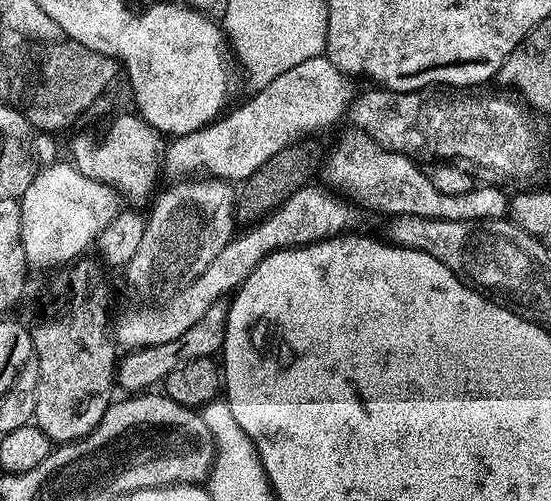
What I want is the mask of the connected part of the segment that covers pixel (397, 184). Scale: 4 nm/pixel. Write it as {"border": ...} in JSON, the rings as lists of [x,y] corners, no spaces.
{"border":[[[349,129],[338,139],[338,144],[330,151],[330,160],[325,160],[326,179],[330,182],[329,190],[337,193],[341,198],[351,204],[359,203],[362,207],[371,207],[379,211],[385,217],[396,215],[415,215],[416,217],[428,217],[429,219],[443,219],[444,221],[476,221],[477,219],[505,219],[508,215],[508,195],[498,187],[475,186],[468,193],[440,193],[428,181],[425,170],[415,160],[409,159],[395,151],[384,149],[372,137],[368,137],[363,131]]]}

